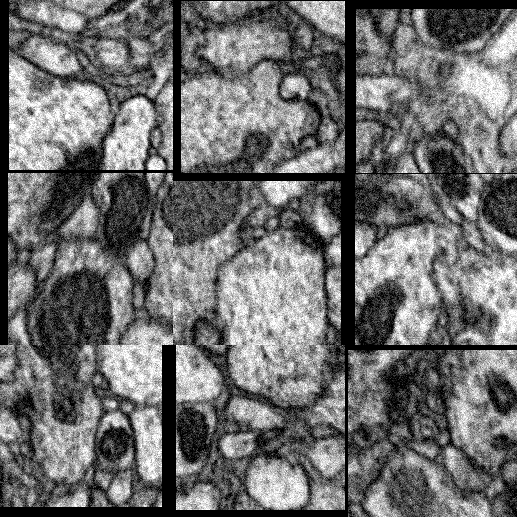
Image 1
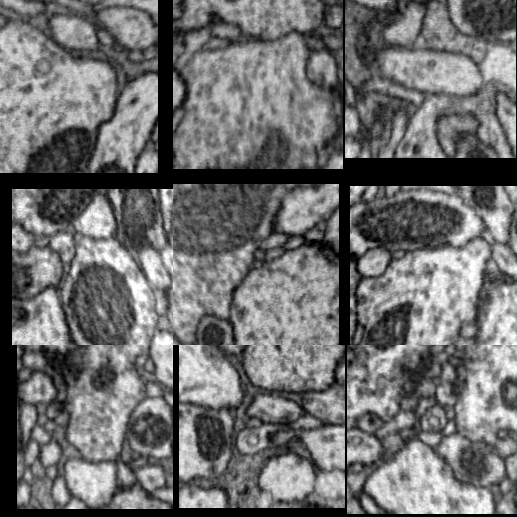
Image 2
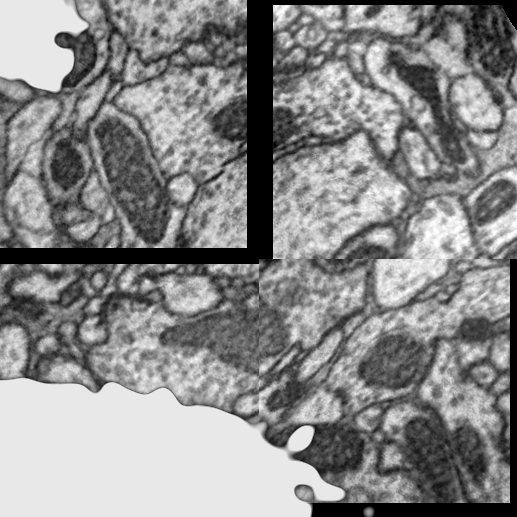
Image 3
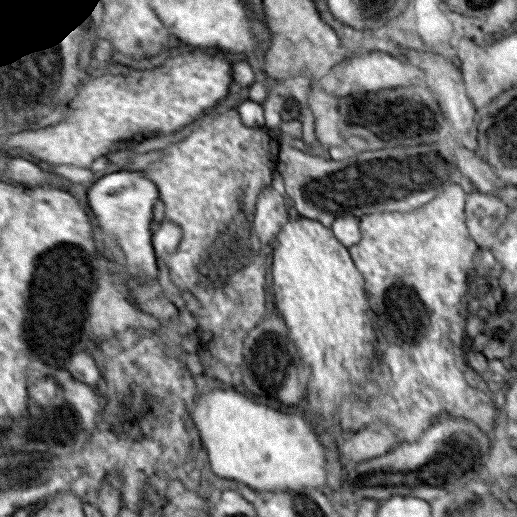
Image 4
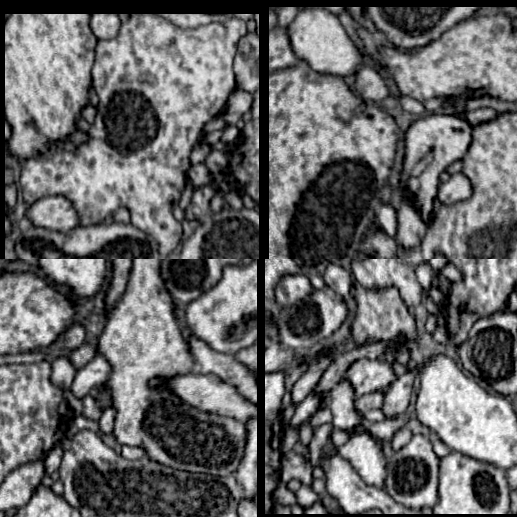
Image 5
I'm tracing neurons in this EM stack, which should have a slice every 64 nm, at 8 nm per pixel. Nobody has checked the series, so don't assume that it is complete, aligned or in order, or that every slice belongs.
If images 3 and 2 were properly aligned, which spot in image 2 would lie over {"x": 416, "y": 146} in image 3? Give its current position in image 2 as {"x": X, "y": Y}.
{"x": 291, "y": 411}

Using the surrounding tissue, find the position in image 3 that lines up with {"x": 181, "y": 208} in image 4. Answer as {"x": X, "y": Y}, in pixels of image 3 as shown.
{"x": 211, "y": 400}

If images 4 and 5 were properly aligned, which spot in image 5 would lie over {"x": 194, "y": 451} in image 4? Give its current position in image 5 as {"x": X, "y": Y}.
{"x": 404, "y": 392}

